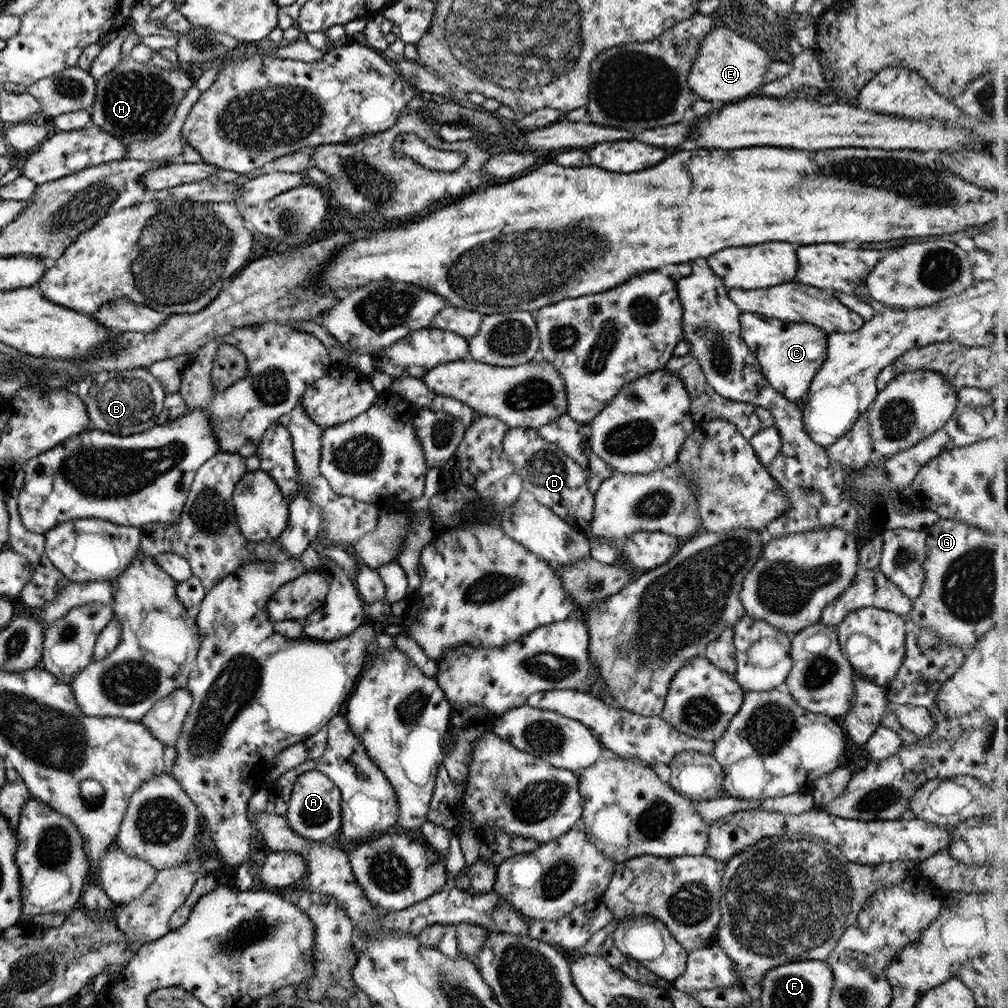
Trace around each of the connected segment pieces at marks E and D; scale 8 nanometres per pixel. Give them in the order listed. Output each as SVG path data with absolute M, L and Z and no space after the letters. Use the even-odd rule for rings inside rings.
M713 26L700 39L695 60L691 63L687 73L687 86L691 88L693 94L705 100L717 100L717 98L721 102L741 100L749 92L761 86L763 74L769 65L767 54L761 48L757 48L753 42L739 38L731 30Z
M508 429L501 441L501 449L507 456L507 462L515 468L515 474L520 477L522 489L532 494L539 505L563 519L574 531L584 534L592 517L593 495L587 487L583 468L567 458L559 448L539 438L535 429Z

